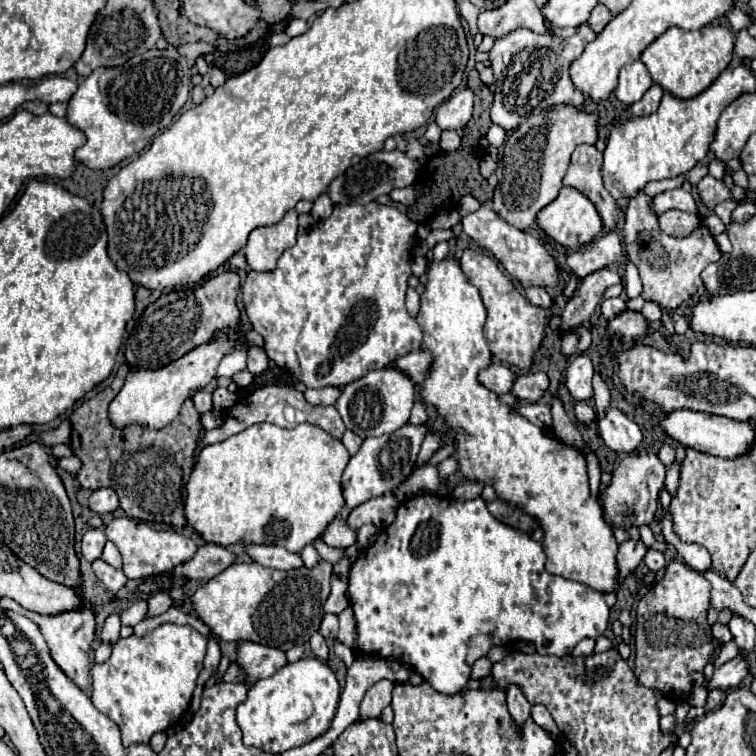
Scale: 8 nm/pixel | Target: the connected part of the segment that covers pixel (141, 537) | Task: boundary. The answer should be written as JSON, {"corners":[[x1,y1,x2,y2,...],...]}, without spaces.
{"corners":[[122,517,122,519,112,519,106,529,106,539,112,541,124,561,124,575,128,579,142,579,142,577,152,577,152,575,160,575,160,573,170,573,176,565,188,561,194,553,196,553,196,545,192,539,168,529,168,531,156,531,150,525,146,525,144,521,136,521,130,517]]}

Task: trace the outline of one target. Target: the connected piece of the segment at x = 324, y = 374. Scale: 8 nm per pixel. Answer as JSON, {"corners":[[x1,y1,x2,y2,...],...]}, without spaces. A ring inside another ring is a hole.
{"corners":[[334,205,328,219,298,235,296,245,284,251,274,271,250,271,242,287,242,299,252,329,264,337,269,359,290,371,300,369,298,379,308,389,340,389,372,369,382,369,402,355,418,351,424,331,404,305,406,281,412,275,410,251,416,241,416,227,406,213,390,205]]}

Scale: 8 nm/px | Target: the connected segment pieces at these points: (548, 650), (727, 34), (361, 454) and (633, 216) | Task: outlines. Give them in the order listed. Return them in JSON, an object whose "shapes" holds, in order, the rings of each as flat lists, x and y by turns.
{"shapes":[[[438,495,412,497,410,501,406,501,398,507,394,523,380,531,374,545,364,549,350,569,350,589,348,589,348,593,350,593,350,607,352,607,354,617,356,617,358,649,368,653,368,655,382,657,382,659,384,657,386,659,398,659,406,667,420,673,424,677,424,681,428,681,438,693,456,695,458,691,462,691,466,687,474,661,486,657,486,653,492,647,508,645,508,641,530,641,540,655,562,657,562,655,572,653,576,643,580,643,582,639,586,639,586,637,596,639,596,637,604,635,604,631,608,627,610,611,608,611,608,605,604,603,602,593,598,593,598,591,594,591,594,589,590,589,582,583,576,583,576,581,570,581,570,579,548,573,544,569,544,561,546,561,546,553,544,553,542,545,538,541,534,541,526,531,514,529,514,527,494,519,492,513,486,509,486,503,484,503,482,497,472,499,472,501,458,501,458,499,452,499,452,497,438,497]],[[706,25,694,31,670,27,664,35,660,35,644,49,640,59,654,83,658,83,664,91,670,91,674,97,690,99,710,87,710,83,730,65,732,51,734,33,724,25]],[[406,423,404,427,400,427,398,431,394,431,390,435,368,437,362,443,360,451,350,457,346,471,342,475,346,507,354,509,372,497,392,493,412,473,414,463,416,463,416,455,418,455,420,445,426,437,426,431,428,431,428,423,420,423,420,425]],[[638,193,630,199,626,207,626,225,624,225,624,245,628,251,628,259,638,267,644,291,642,297,646,301,656,301,662,309,676,309,680,303,694,297,702,287,700,273,714,261,722,257,714,235,708,227,700,225,688,237,672,237,660,231,656,215,650,211,650,197]]]}

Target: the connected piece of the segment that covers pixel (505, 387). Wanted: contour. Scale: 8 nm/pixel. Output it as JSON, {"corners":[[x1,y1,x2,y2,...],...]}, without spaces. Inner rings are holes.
{"corners":[[492,361,486,369,480,371,480,383,494,393,508,393,514,383,514,373,500,361]]}

